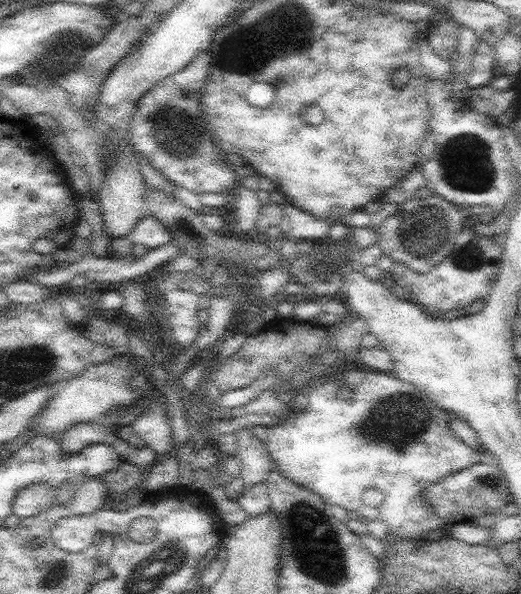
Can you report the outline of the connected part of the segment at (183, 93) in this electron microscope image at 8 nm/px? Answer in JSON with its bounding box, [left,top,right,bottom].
[130,51,241,198]

